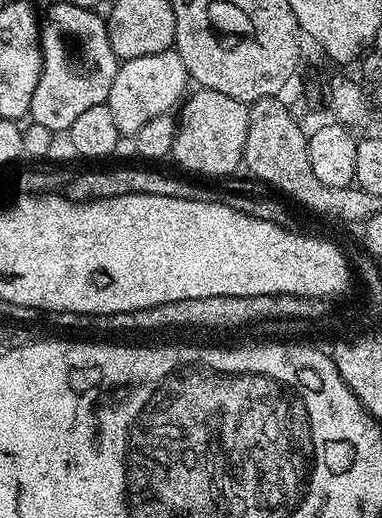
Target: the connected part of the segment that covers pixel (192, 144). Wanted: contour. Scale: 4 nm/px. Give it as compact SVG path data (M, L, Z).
M198 88L196 92L190 92L184 102L185 118L180 118L177 134L173 137L172 160L177 160L189 173L225 177L237 168L242 168L249 126L249 105L239 99L231 99L231 95L219 95L219 91Z

